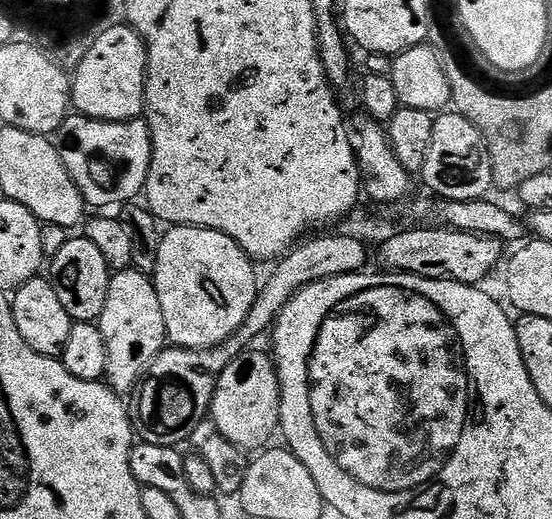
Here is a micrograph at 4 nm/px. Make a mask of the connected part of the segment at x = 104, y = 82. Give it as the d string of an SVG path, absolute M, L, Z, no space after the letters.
M106 25L101 35L90 41L86 55L72 71L70 88L71 106L85 118L100 122L132 122L145 113L145 41L138 36L132 26Z

